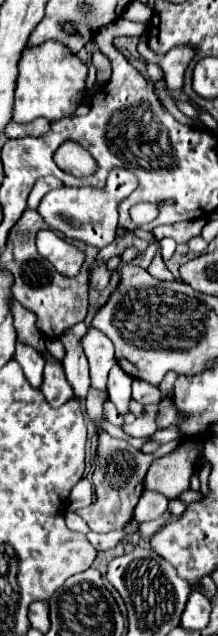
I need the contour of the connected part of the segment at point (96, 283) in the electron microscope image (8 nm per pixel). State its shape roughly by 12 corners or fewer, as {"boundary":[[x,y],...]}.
{"boundary":[[96,265],[90,273],[90,287],[104,289],[112,277],[106,265]]}

